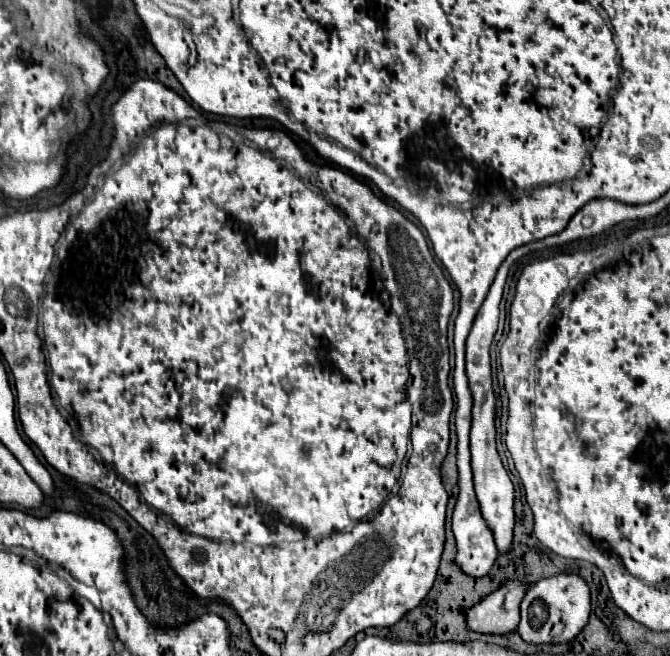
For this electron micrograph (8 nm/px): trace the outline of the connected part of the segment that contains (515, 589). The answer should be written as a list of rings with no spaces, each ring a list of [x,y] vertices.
[[[506,582],[488,594],[478,606],[468,608],[466,628],[480,634],[510,634],[520,622],[520,600],[528,586],[522,582]]]

